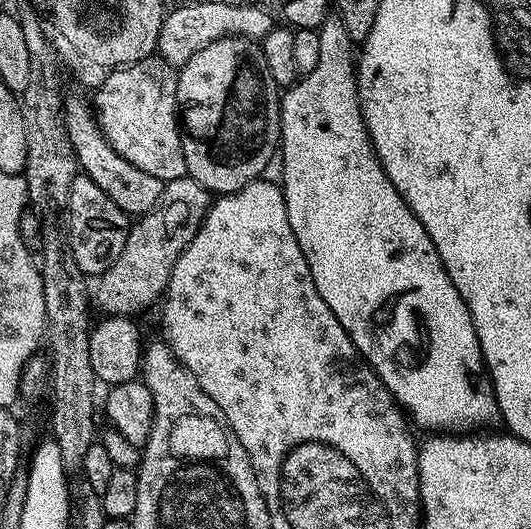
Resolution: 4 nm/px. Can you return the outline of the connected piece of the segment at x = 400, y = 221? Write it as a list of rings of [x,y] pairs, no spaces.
[[[329,16],[319,27],[322,40],[322,56],[320,66],[309,74],[303,75],[283,91],[280,100],[280,144],[278,151],[284,161],[284,180],[282,189],[286,200],[286,212],[290,216],[290,228],[294,228],[294,236],[298,240],[298,248],[302,248],[302,256],[306,256],[306,264],[310,264],[310,272],[314,276],[314,284],[326,300],[330,312],[338,316],[338,324],[346,328],[350,340],[356,345],[356,350],[364,357],[364,361],[376,371],[384,387],[391,392],[397,403],[410,415],[413,423],[446,424],[452,428],[455,422],[488,422],[497,417],[496,395],[486,378],[486,363],[480,355],[480,345],[474,332],[474,324],[470,320],[470,312],[460,299],[458,288],[450,280],[442,260],[438,256],[438,248],[434,248],[434,240],[422,228],[418,216],[414,216],[406,200],[394,186],[390,176],[384,169],[380,157],[376,153],[376,145],[368,133],[368,125],[364,122],[364,113],[360,110],[360,87],[354,84],[354,43],[344,27],[340,25],[339,17]]]

